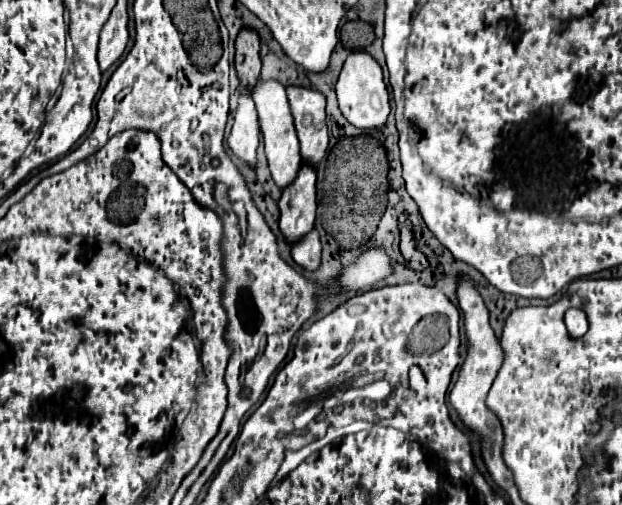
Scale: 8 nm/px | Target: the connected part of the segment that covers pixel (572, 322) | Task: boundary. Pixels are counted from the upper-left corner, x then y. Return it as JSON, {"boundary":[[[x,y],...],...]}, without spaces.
{"boundary":[[[570,309],[566,313],[566,327],[572,337],[582,337],[588,331],[588,321],[586,315],[580,309]]]}

